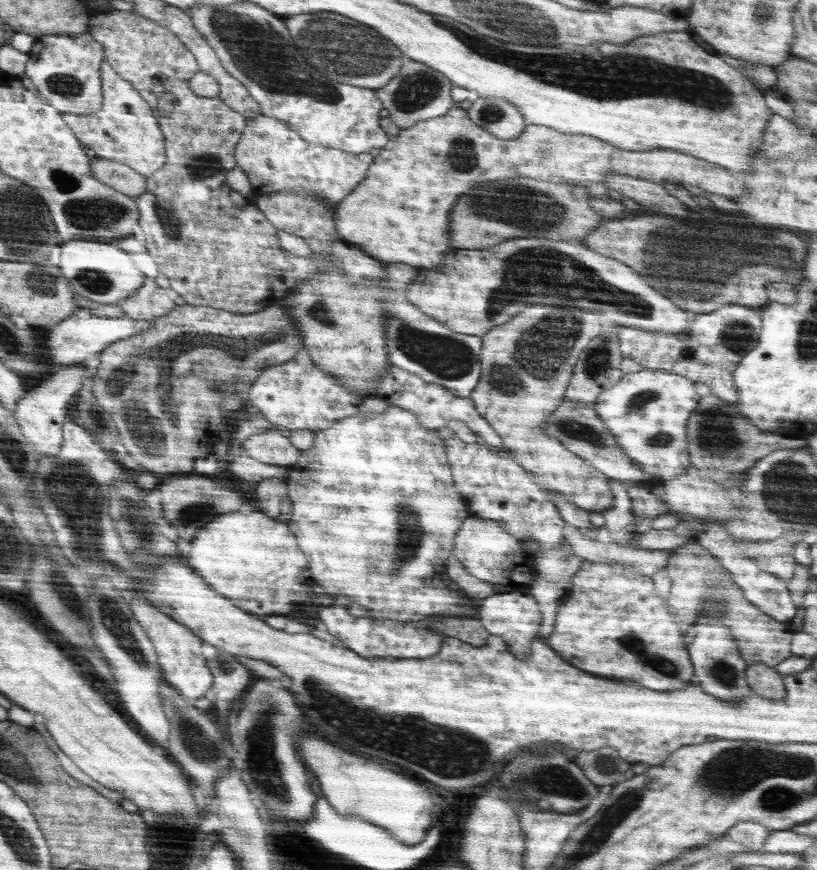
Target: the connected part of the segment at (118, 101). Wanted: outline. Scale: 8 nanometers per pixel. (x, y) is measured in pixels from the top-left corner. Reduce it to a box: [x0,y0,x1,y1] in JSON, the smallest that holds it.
[65,61,168,177]

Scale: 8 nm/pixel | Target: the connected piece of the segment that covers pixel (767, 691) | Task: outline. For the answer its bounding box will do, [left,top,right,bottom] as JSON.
[745,663,786,700]

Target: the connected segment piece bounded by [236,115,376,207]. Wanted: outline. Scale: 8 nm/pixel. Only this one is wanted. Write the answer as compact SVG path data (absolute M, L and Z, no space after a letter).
M266 115L250 118L245 123L244 134L241 135L236 148L237 167L246 173L255 186L255 195L272 195L278 191L306 189L308 192L317 194L323 203L333 207L336 207L341 200L348 198L364 182L375 159L369 153L353 154L344 149L312 145L309 141L302 140L302 137L294 132L286 121Z

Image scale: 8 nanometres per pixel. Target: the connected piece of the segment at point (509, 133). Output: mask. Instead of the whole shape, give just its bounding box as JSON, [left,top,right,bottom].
[468,97,527,139]

